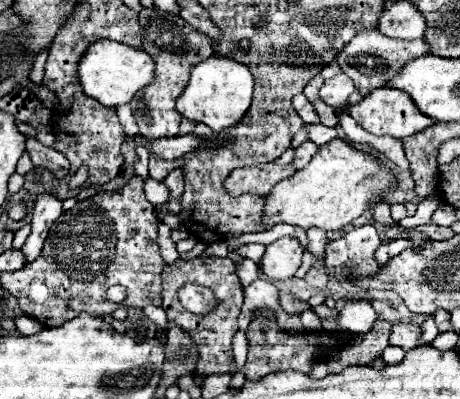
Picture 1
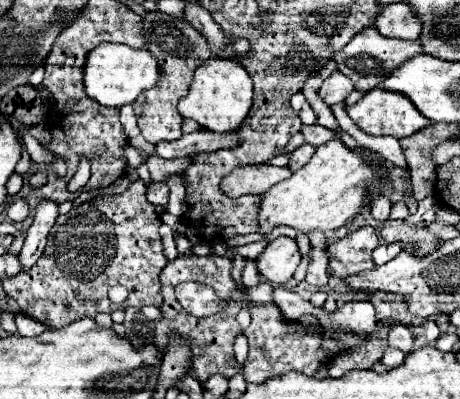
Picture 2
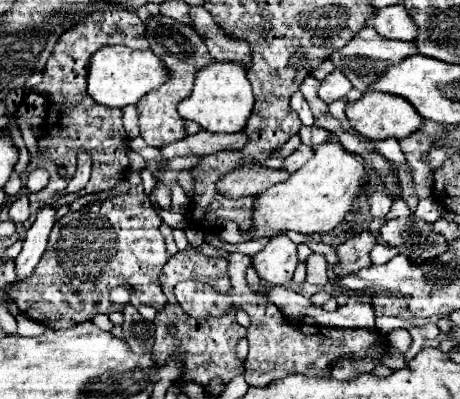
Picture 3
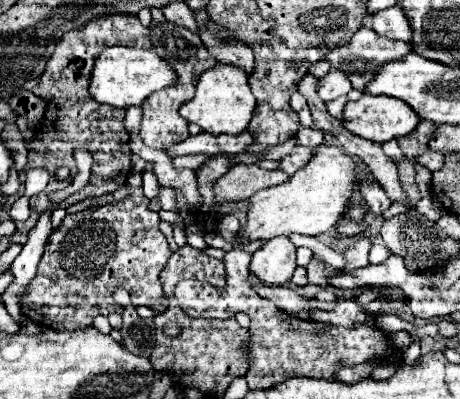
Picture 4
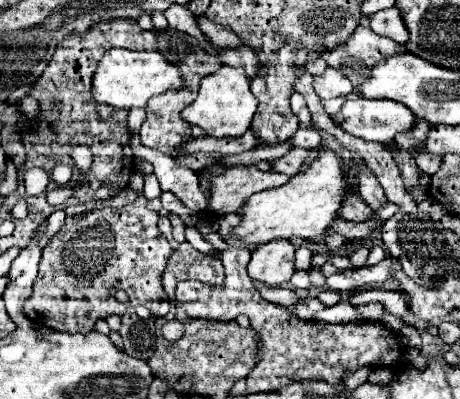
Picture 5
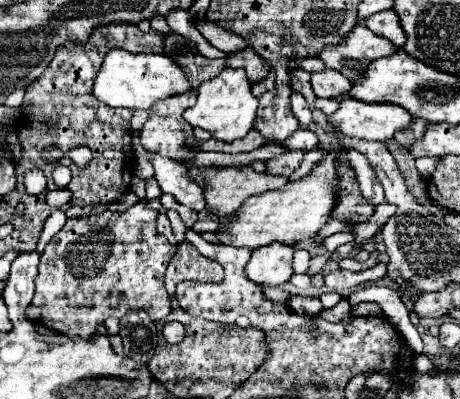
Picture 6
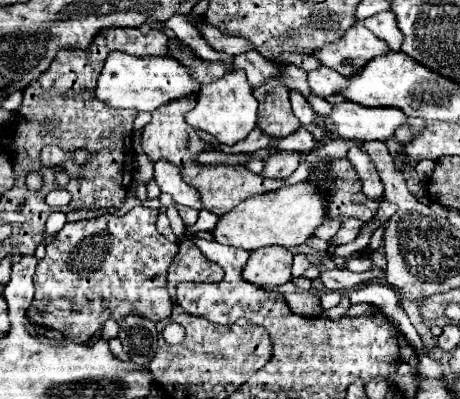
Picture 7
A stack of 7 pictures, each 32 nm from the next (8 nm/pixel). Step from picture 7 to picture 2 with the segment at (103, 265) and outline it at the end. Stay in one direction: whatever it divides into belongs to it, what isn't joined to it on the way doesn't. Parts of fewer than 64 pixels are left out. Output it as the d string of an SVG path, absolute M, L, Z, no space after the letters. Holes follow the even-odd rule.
M142 180L130 182L130 188L122 194L114 196L98 196L90 202L82 202L74 206L68 214L58 216L56 224L52 226L52 232L48 234L48 244L44 248L44 256L40 256L38 264L30 268L30 272L18 272L12 278L4 278L2 288L8 296L12 296L18 302L18 308L22 314L42 322L48 328L62 328L64 324L70 324L82 316L94 318L100 312L114 312L116 306L108 302L108 288L114 284L122 284L128 288L128 300L124 302L124 308L128 306L162 306L162 294L160 294L160 272L166 266L166 258L162 254L160 244L160 216L156 212L156 206L146 200L146 186Z

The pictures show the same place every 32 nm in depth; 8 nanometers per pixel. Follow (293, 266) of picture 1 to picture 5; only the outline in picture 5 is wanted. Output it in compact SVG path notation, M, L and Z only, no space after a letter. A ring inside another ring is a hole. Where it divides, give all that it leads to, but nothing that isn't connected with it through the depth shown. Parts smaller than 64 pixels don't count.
M272 240L272 244L262 244L252 252L252 260L248 264L248 276L268 286L280 286L288 282L294 274L294 252L296 248L288 240Z

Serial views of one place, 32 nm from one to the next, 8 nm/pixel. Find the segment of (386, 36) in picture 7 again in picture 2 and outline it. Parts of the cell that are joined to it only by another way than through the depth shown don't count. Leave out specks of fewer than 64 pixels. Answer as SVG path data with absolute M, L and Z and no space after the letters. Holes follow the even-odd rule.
M396 2L380 10L376 18L376 30L388 38L418 40L422 32L422 24L420 18L412 12L408 2Z

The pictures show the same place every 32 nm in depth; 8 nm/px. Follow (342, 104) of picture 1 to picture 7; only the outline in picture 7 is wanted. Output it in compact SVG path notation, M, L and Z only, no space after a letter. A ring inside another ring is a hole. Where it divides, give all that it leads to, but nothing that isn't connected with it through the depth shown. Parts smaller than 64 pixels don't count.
M318 68L318 70L312 70L308 72L308 82L310 82L310 88L316 96L320 98L328 98L332 94L336 94L340 88L344 88L344 84L348 84L348 78L340 76L336 70L332 68Z

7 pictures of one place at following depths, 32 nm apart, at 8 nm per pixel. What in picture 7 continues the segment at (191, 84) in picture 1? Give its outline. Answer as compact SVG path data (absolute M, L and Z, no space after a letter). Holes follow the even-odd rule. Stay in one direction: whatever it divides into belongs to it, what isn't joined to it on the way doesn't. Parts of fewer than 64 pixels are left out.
M230 70L220 80L204 84L200 88L196 108L190 110L184 118L192 128L212 134L220 144L234 144L238 140L244 140L248 132L256 126L256 110L258 110L258 100L252 96L252 88L244 72Z

